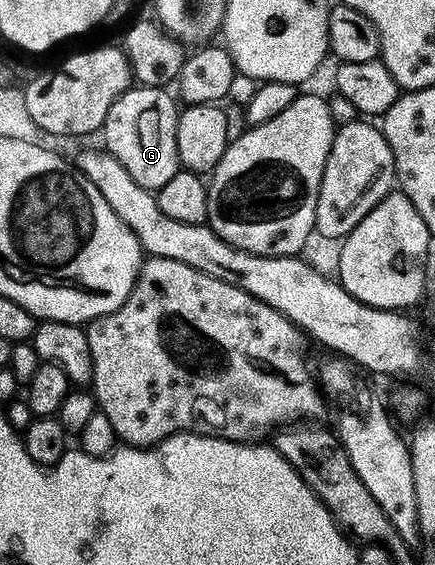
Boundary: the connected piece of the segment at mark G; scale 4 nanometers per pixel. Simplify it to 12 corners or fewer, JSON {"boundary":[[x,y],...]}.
{"boundary":[[131,86],[100,136],[151,190],[180,170],[180,108],[162,86]]}

